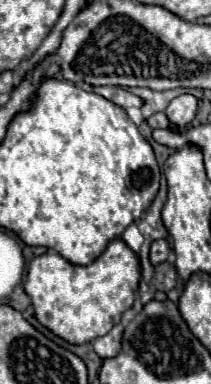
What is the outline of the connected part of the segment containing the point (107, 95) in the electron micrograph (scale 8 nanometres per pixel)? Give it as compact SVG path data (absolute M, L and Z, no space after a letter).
M94 87L94 93L102 95L104 99L120 105L122 109L128 109L128 107L142 107L144 101L140 97L136 97L134 93L122 89L122 87Z

